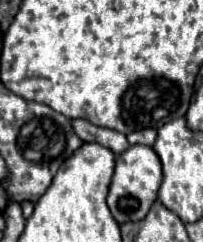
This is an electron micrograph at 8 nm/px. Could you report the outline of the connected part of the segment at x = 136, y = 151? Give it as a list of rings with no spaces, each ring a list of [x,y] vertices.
[[[133,145],[125,153],[115,157],[115,173],[111,181],[111,189],[107,195],[107,205],[113,219],[121,223],[137,223],[141,221],[147,211],[151,209],[153,201],[157,199],[157,191],[161,185],[161,161],[157,153],[147,145]]]

